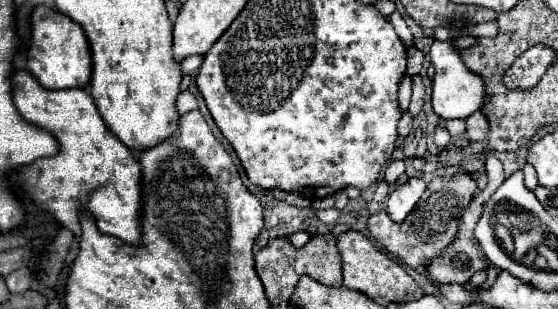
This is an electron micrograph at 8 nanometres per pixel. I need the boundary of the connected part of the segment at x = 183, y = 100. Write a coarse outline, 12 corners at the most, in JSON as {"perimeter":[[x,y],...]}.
{"perimeter":[[183,91],[177,99],[179,115],[197,109],[191,91]]}

